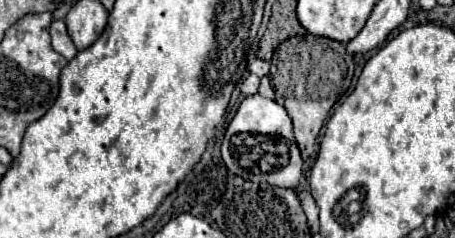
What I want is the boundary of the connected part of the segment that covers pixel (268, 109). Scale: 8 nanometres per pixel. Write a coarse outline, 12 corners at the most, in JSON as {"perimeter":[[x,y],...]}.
{"perimeter":[[246,97],[222,161],[246,181],[296,189],[302,157],[286,109]]}

